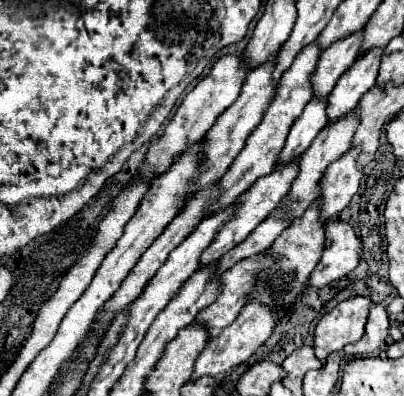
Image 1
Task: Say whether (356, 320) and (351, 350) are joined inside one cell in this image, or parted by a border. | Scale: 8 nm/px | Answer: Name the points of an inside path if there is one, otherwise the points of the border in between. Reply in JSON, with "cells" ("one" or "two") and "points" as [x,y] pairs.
{"cells":"two","points":[[343,350],[344,346],[358,342],[364,335],[369,309],[373,303]]}

